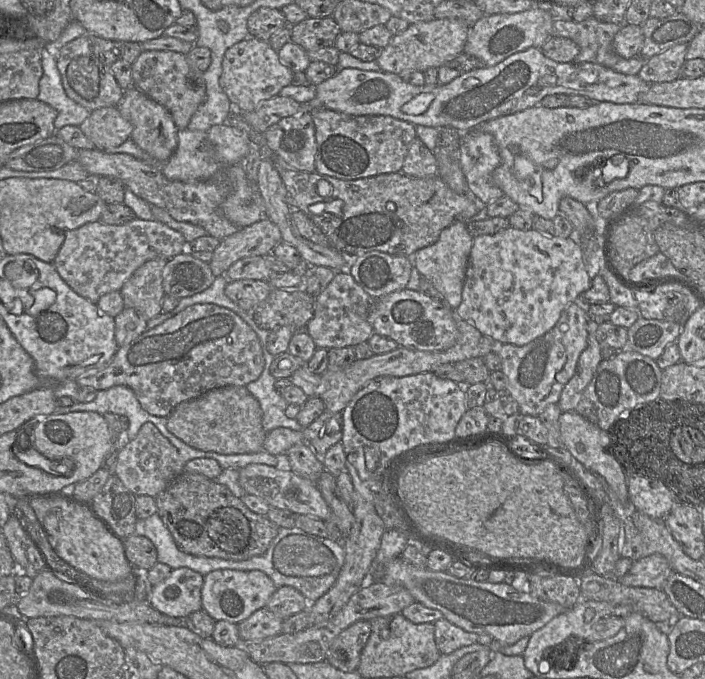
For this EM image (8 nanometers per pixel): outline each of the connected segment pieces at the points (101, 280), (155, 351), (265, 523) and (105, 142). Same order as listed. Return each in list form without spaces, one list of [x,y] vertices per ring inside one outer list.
[[[137,217],[122,225],[89,222],[66,231],[53,265],[61,278],[78,295],[97,304],[104,294],[120,291],[134,271],[149,260],[171,259],[187,249],[185,237],[156,220]]]
[[[200,303],[172,313],[159,325],[148,328],[127,345],[118,347],[106,367],[83,374],[77,377],[75,382],[80,388],[88,387],[96,391],[126,386],[133,390],[147,413],[167,418],[180,403],[198,398],[210,390],[227,386],[246,386],[260,377],[263,368],[262,348],[255,331],[233,311],[216,304]]]
[[[184,471],[163,492],[158,494],[155,500],[157,514],[171,532],[178,548],[194,556],[214,557],[232,561],[248,560],[254,556],[264,554],[280,529],[267,516],[251,511],[225,485],[216,483],[198,473]]]
[[[103,107],[90,112],[90,115],[78,126],[85,136],[90,139],[99,150],[120,146],[131,138],[132,125],[121,114],[118,107]]]

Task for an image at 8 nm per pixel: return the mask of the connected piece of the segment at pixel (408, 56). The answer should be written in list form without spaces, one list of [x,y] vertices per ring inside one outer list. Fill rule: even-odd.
[[[434,18],[427,22],[417,22],[392,36],[390,43],[383,48],[376,59],[383,72],[400,75],[404,70],[426,71],[439,68],[464,52],[470,25],[455,18]]]

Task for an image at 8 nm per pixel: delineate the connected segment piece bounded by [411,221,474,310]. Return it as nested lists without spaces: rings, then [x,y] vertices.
[[[457,221],[442,230],[434,244],[416,251],[411,257],[413,266],[420,272],[422,277],[425,277],[433,284],[442,295],[443,300],[453,310],[462,301],[462,290],[468,259],[473,246],[473,238],[467,229],[467,224]]]

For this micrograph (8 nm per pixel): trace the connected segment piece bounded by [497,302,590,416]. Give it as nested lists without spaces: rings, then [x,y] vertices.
[[[581,302],[569,304],[557,324],[543,336],[522,346],[499,344],[497,353],[507,376],[506,391],[519,405],[521,414],[539,416],[549,405],[559,402],[561,392],[576,371],[578,360],[588,346],[590,319]]]

